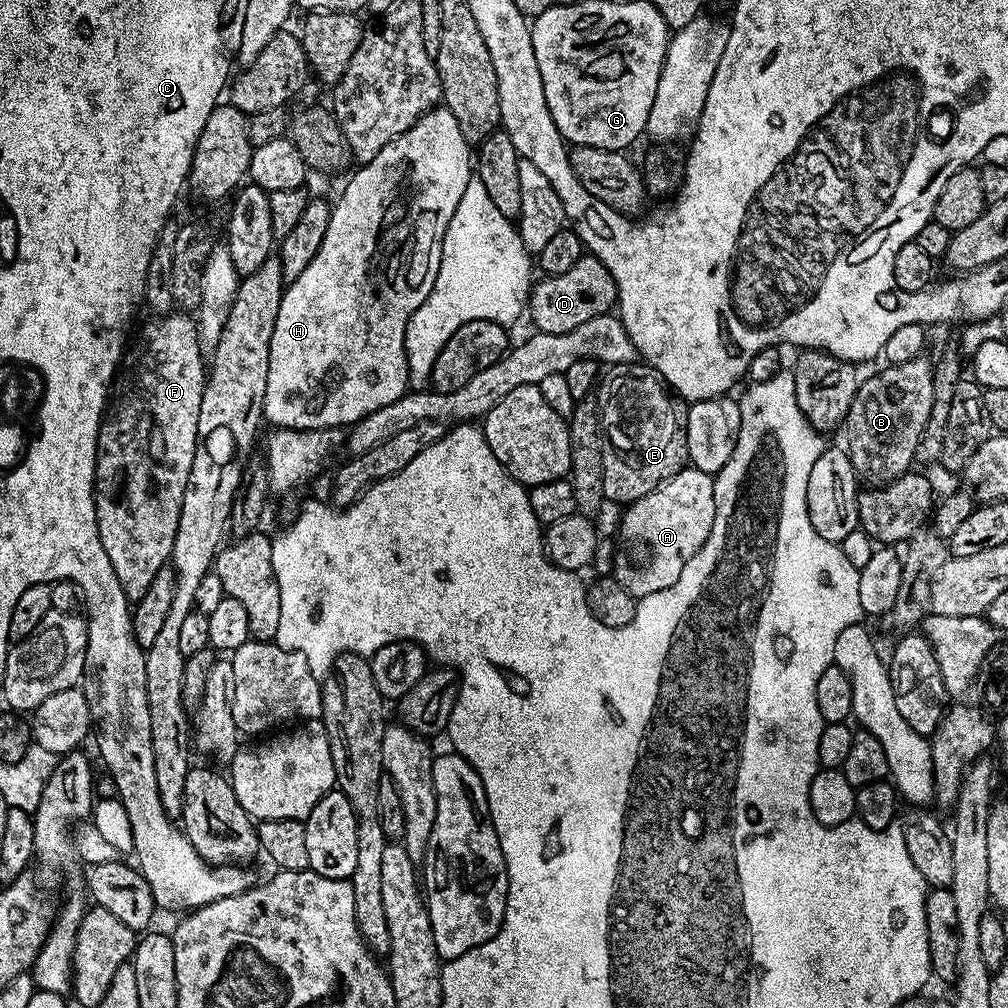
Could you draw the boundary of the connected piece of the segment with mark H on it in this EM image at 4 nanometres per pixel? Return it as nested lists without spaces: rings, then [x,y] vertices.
[[[437,106],[432,111],[425,112],[424,115],[419,116],[414,122],[414,126],[410,126],[410,130],[398,134],[398,138],[394,138],[386,146],[382,146],[382,150],[378,150],[378,154],[374,154],[374,158],[369,164],[359,165],[355,170],[357,172],[349,178],[348,185],[344,188],[344,193],[337,200],[334,200],[332,204],[332,217],[326,226],[326,238],[322,238],[322,246],[318,246],[318,254],[314,254],[314,262],[310,262],[310,266],[306,266],[306,270],[302,270],[302,274],[298,274],[298,278],[294,278],[285,287],[284,297],[278,306],[278,318],[274,322],[274,338],[270,338],[270,374],[266,374],[266,398],[264,399],[264,420],[267,423],[272,423],[272,426],[276,428],[344,428],[345,426],[356,424],[370,414],[374,414],[374,410],[382,410],[382,406],[390,406],[390,402],[398,402],[398,398],[402,398],[404,393],[409,391],[408,363],[404,353],[406,326],[410,322],[414,310],[418,310],[418,306],[422,306],[422,302],[426,302],[426,298],[438,278],[444,235],[450,226],[450,218],[454,218],[454,210],[458,210],[458,202],[462,202],[462,193],[465,192],[466,186],[474,174],[474,152],[466,142],[466,138],[462,138],[462,134],[458,130],[458,122],[454,122],[454,114],[450,114],[450,110],[446,107]]]

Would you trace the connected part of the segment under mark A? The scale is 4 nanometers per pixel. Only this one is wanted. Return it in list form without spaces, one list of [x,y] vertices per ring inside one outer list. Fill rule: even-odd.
[[[685,466],[677,476],[660,485],[659,489],[642,498],[638,498],[633,504],[623,509],[624,521],[620,524],[620,545],[616,548],[616,561],[612,568],[614,578],[637,598],[649,596],[660,590],[666,590],[678,582],[682,574],[682,566],[698,554],[698,550],[710,538],[714,518],[716,517],[716,499],[714,498],[714,476],[711,472],[703,472],[691,466]]]

